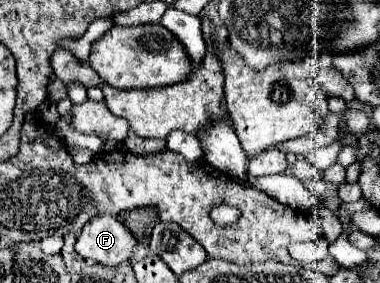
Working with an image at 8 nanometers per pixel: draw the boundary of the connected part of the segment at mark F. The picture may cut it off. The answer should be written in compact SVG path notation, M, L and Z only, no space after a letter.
M103 215L89 219L81 229L75 251L83 259L93 259L107 267L117 267L119 263L127 263L137 239L129 233L129 229L117 221L117 217Z

